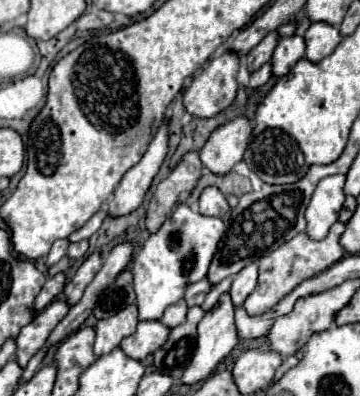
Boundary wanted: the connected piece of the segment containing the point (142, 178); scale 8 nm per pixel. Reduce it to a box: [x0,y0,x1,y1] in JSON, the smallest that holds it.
[109,118,169,216]

